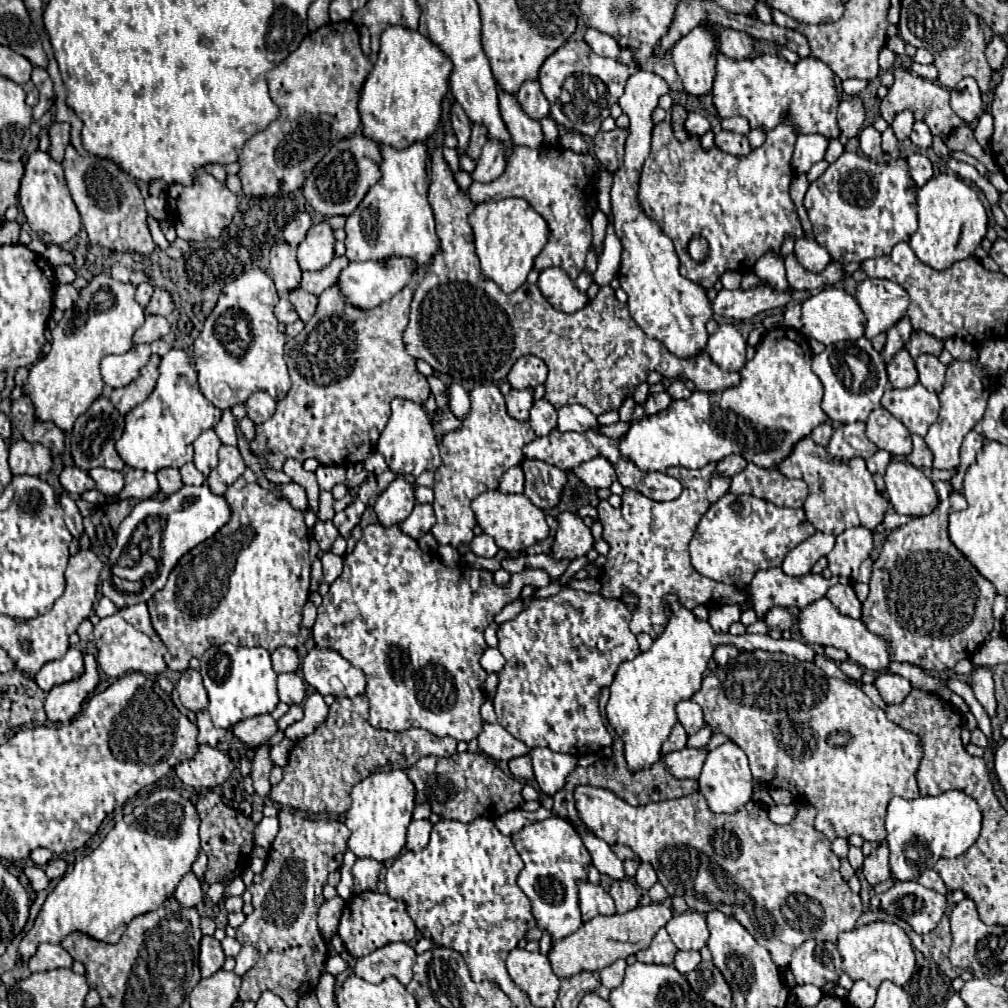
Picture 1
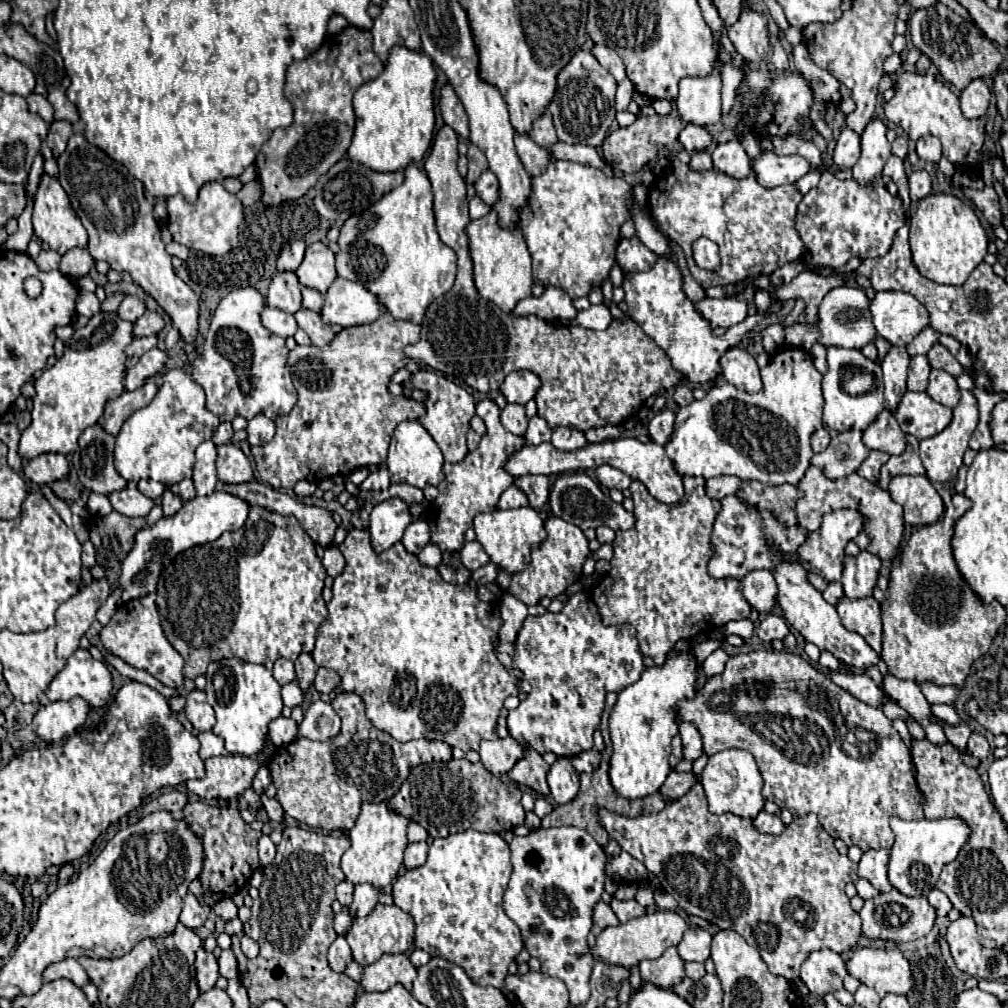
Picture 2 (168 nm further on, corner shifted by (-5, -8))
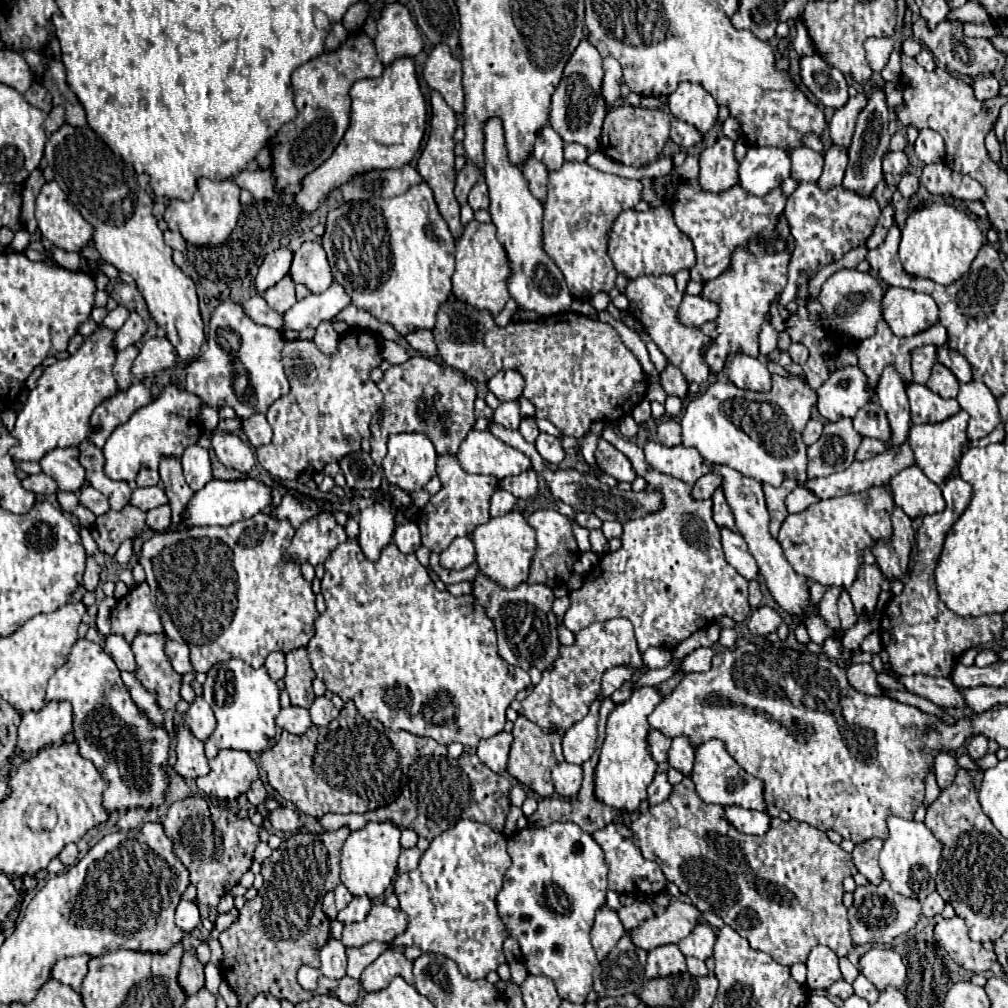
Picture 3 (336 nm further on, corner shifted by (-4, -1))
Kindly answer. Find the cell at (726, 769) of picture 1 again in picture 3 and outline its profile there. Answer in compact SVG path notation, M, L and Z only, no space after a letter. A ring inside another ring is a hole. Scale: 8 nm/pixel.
M710 739L708 743L702 743L696 747L696 757L694 757L694 769L692 769L692 781L694 789L700 795L702 801L706 803L716 803L716 805L738 805L744 809L754 809L754 811L766 811L764 803L764 783L756 779L754 775L746 773L726 751L724 743L718 739Z

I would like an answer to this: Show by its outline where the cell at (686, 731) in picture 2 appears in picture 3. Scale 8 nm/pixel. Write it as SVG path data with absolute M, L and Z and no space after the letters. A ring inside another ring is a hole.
M676 737L672 739L672 747L668 751L668 765L672 769L678 769L684 775L692 773L694 765L694 747L686 737Z

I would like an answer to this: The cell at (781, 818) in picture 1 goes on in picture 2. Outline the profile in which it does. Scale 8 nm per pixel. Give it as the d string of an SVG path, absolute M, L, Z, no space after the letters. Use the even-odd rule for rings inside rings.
M761 810L757 814L757 818L753 820L753 824L755 824L755 828L759 832L765 832L765 834L781 834L785 830L783 820L777 814L769 814L765 810Z

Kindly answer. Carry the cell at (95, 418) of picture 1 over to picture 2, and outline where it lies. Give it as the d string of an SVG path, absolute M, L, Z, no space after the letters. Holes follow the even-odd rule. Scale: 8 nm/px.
M101 424L89 426L81 434L79 448L81 450L73 454L73 468L85 488L97 494L109 494L127 486L125 478L117 474L113 462L115 436L105 432Z

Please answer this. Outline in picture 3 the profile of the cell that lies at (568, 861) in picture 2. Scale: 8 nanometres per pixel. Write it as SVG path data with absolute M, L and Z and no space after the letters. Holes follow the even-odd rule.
M552 823L550 827L544 827L544 829L522 829L518 831L512 839L508 839L508 855L512 859L512 865L508 867L508 871L504 873L504 885L502 885L502 891L496 895L496 907L498 907L498 913L500 913L500 919L504 921L504 925L510 929L510 935L518 941L520 945L520 951L522 951L522 963L526 967L526 971L530 975L544 975L548 979L554 981L556 985L556 991L562 999L566 1001L572 1001L572 1003L586 1003L586 997L588 993L592 991L592 971L596 969L596 953L590 945L590 929L592 929L592 923L594 923L594 917L596 917L596 911L600 907L606 905L606 891L608 891L608 883L606 883L606 877L608 877L608 865L604 863L604 853L600 851L600 845L588 835L584 833L580 827L576 827L574 823Z

